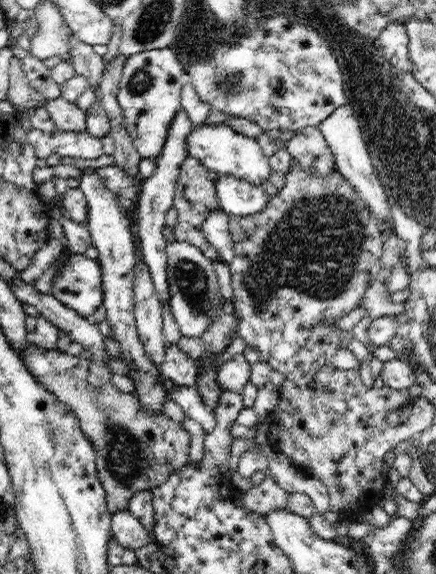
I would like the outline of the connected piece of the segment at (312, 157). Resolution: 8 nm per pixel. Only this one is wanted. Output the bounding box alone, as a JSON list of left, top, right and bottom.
[286,127,335,175]

